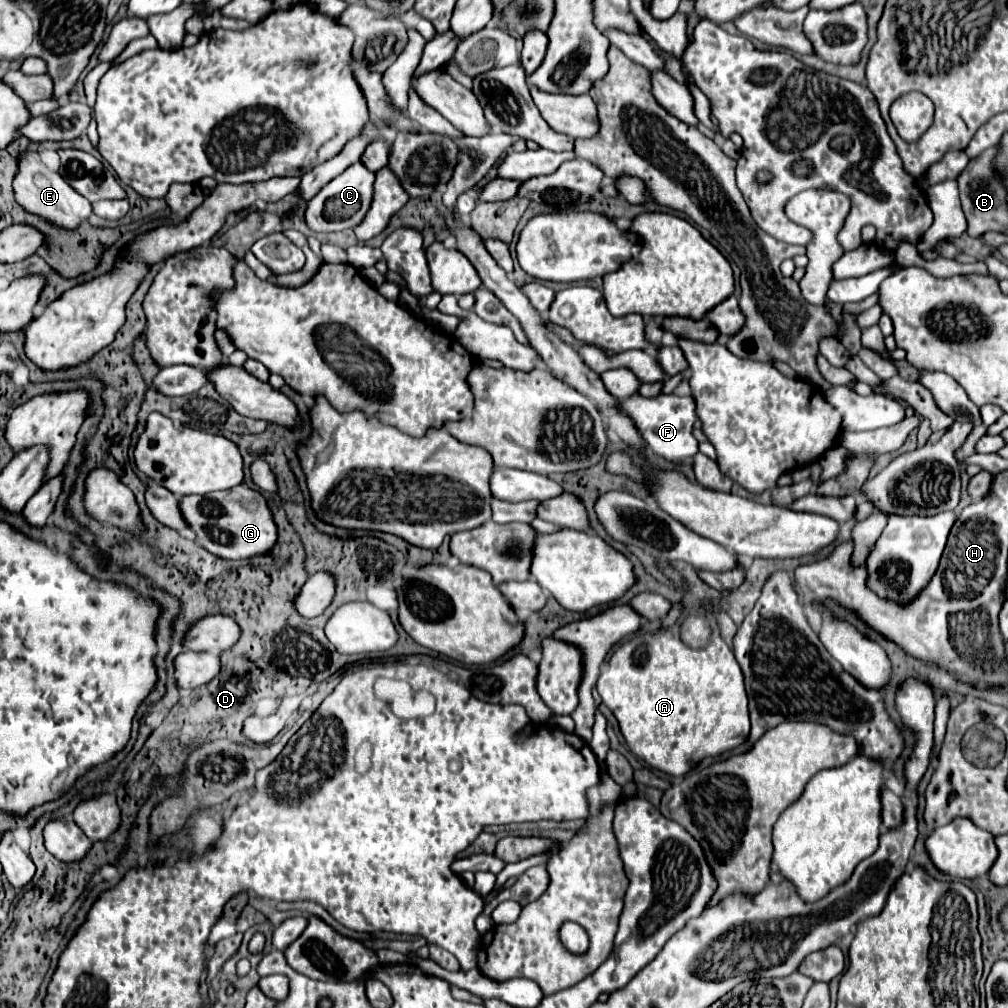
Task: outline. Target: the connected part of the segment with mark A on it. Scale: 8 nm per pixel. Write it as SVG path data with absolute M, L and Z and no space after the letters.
M680 623L660 633L636 633L612 653L608 669L598 677L596 689L604 705L618 719L630 751L652 769L672 777L684 777L704 757L718 757L724 751L732 751L742 745L750 733L748 695L743 673L738 669L732 649L722 641L718 629L712 629L710 643L704 649L692 649L682 643Z

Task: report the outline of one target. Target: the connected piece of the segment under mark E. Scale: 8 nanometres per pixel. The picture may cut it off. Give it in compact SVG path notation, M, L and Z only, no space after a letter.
M36 151L24 153L20 157L18 173L14 177L14 195L16 195L16 201L28 213L34 213L38 217L44 217L50 223L60 225L60 227L66 227L66 229L76 229L84 219L88 219L92 215L90 201L86 197L78 195L56 171L50 171L42 163L42 159L40 159L40 155Z

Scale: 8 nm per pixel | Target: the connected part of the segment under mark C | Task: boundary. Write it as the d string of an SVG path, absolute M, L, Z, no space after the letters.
M362 163L350 165L344 173L334 177L328 185L324 185L320 189L318 195L314 195L308 201L308 207L306 207L306 213L304 213L308 229L314 231L314 233L336 233L336 231L356 227L364 219L366 211L370 209L372 183L374 183L372 171L368 171Z

